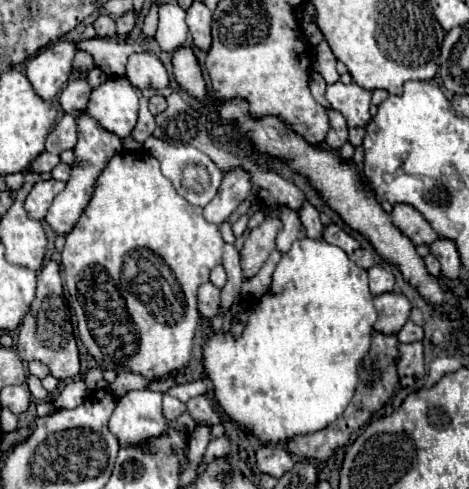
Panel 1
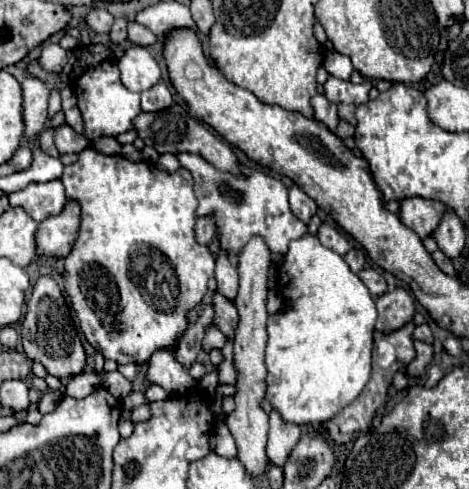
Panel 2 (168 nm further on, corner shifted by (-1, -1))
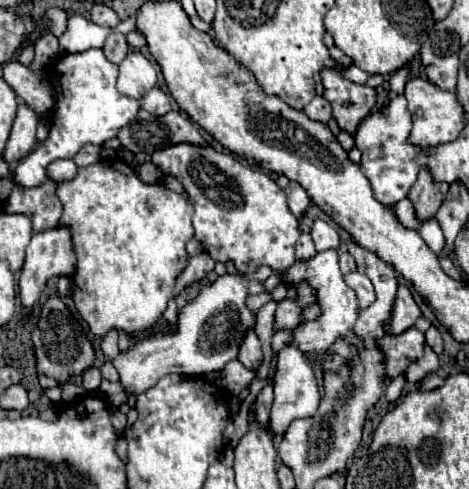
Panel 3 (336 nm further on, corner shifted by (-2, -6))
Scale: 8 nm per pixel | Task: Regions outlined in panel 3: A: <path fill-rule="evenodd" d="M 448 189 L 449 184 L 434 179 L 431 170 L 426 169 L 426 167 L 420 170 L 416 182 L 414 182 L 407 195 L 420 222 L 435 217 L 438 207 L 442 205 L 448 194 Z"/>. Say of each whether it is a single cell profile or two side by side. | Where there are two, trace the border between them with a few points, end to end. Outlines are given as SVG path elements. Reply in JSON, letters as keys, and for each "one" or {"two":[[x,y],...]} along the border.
{"A":"one"}

